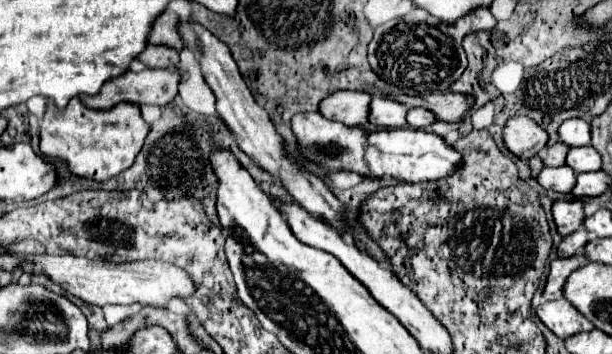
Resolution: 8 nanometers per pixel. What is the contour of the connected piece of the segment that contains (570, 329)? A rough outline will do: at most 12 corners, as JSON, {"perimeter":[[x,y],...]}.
{"perimeter":[[565,298],[535,308],[539,320],[557,336],[591,330]]}

